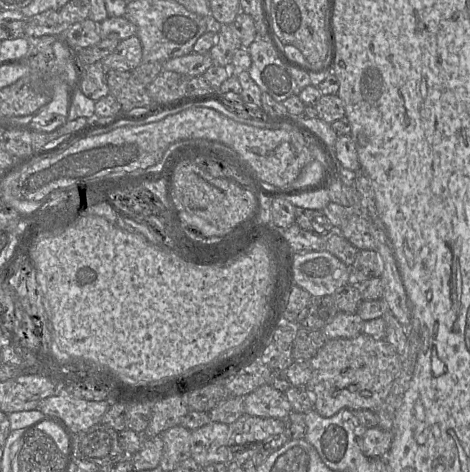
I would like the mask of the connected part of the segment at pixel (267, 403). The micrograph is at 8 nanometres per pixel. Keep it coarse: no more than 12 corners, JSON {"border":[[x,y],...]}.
{"border":[[264,384],[244,397],[245,414],[283,420],[284,392]]}

